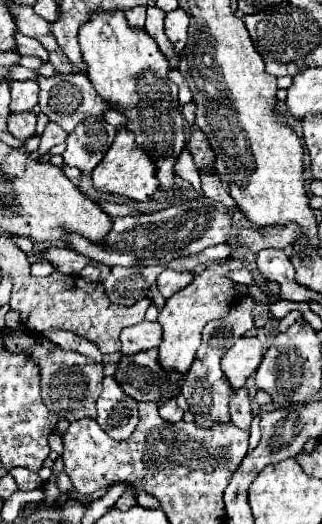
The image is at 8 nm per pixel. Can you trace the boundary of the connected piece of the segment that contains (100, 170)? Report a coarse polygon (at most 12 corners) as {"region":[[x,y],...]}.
{"region":[[127,128],[93,170],[99,192],[151,200],[151,156]]}

